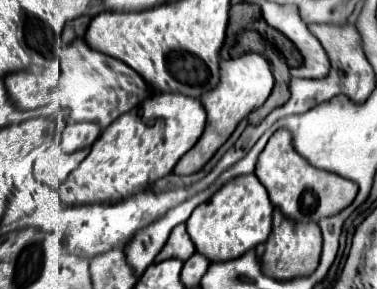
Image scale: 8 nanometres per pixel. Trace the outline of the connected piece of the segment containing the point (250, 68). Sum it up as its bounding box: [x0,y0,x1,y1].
[173,54,273,176]

